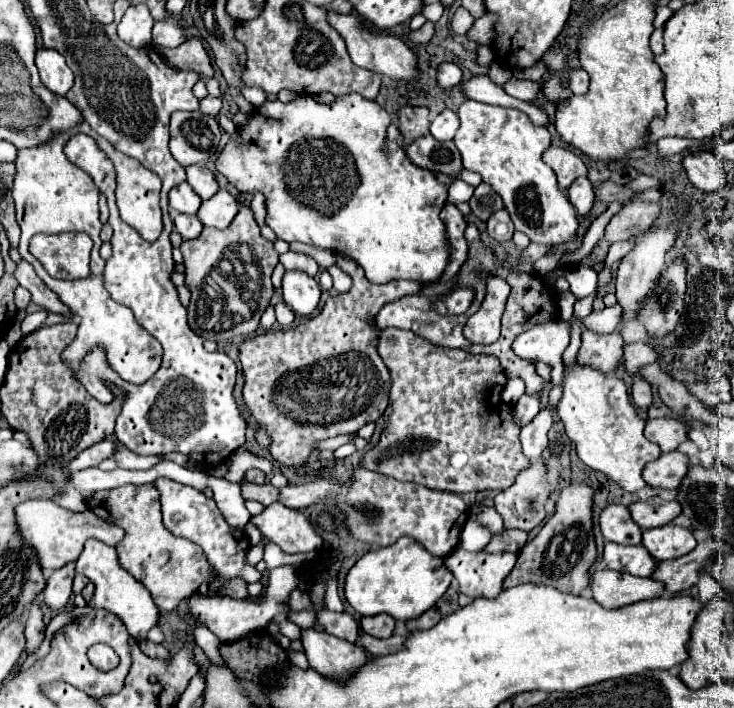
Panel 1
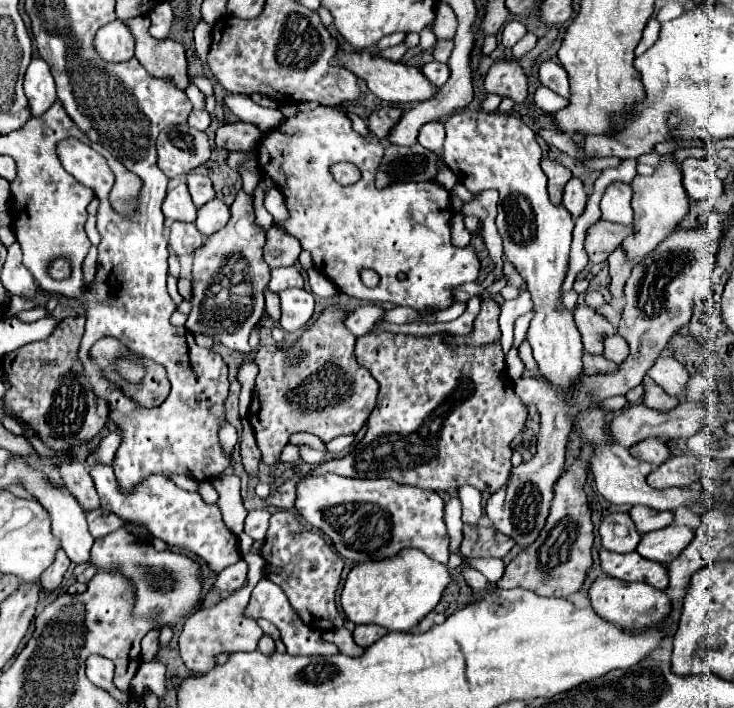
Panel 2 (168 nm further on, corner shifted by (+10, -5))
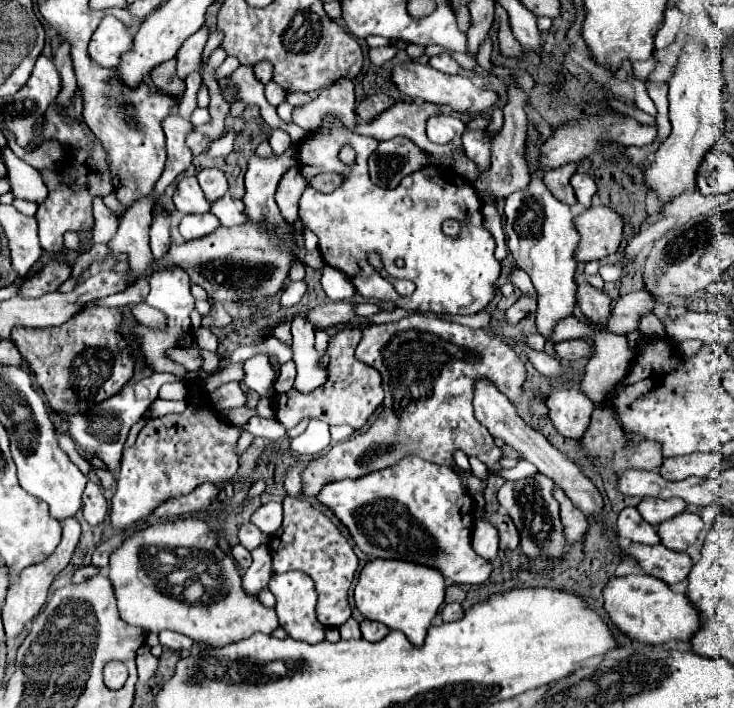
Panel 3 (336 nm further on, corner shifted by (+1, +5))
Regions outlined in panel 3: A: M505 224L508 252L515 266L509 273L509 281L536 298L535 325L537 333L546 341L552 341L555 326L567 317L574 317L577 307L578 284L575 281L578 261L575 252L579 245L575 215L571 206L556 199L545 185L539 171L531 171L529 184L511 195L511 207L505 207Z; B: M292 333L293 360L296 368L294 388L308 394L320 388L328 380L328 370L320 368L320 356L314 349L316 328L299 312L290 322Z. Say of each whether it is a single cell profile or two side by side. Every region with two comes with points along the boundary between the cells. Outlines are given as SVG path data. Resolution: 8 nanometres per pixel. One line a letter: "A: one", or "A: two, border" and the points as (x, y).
A: two, border (515, 266), (518, 266), (530, 278), (536, 297)
B: one

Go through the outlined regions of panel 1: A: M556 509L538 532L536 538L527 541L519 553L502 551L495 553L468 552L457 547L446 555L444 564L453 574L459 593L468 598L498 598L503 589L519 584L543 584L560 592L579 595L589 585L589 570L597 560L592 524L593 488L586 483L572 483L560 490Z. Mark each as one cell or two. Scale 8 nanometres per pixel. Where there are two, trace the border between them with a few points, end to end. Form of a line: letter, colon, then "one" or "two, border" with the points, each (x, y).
A: two, border (517, 553), (513, 567), (503, 580), (503, 588)

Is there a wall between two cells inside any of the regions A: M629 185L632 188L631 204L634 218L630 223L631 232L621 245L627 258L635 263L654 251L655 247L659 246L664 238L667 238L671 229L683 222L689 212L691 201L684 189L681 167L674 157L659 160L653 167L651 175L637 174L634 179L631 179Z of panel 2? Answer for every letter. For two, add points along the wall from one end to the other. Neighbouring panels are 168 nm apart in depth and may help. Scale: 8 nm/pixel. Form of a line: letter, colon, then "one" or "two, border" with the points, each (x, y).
A: one

